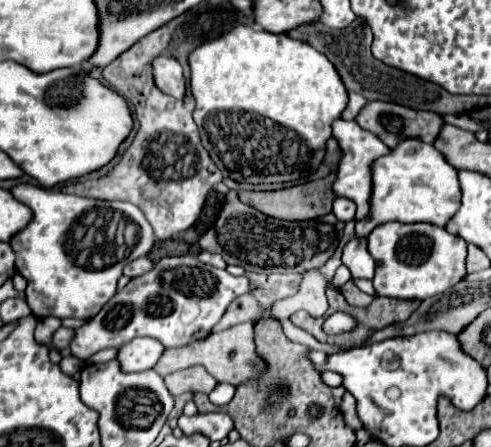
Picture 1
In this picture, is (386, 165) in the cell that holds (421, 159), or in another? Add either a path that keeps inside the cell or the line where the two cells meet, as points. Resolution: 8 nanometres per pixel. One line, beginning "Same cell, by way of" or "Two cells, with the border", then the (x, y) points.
Same cell, by way of (403, 160)

